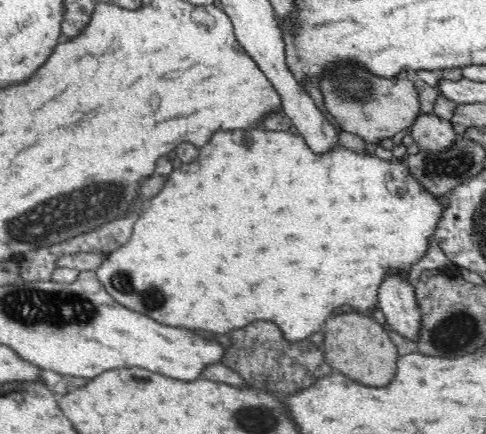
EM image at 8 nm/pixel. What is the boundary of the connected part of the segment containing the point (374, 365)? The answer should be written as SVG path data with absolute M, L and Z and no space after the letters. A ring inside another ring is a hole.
M342 312L328 320L326 326L326 348L324 354L334 372L346 374L350 380L362 386L390 386L396 376L398 346L392 342L390 334L384 330L382 318L366 318L362 312Z

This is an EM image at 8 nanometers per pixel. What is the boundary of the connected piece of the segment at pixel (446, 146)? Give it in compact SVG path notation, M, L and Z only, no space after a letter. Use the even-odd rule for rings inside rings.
M422 114L416 118L412 126L412 140L420 146L422 152L426 154L442 154L450 152L452 146L456 144L456 132L450 122L444 122L436 118L434 114Z

